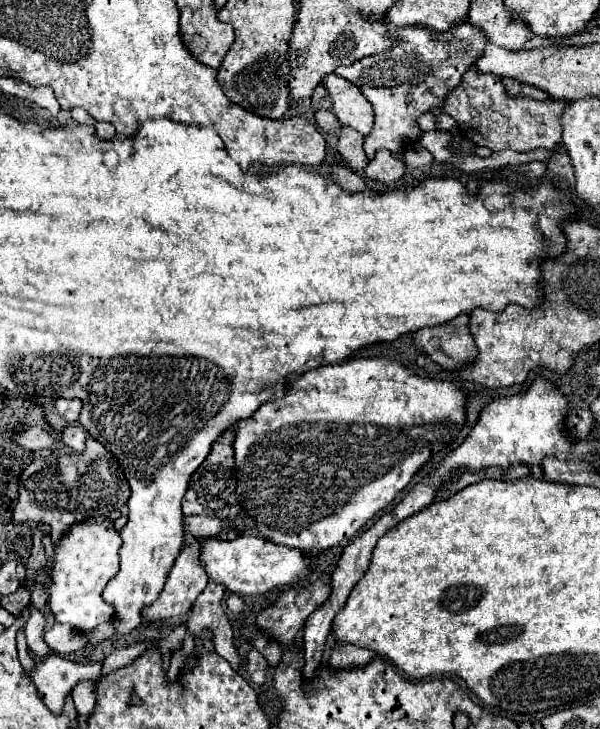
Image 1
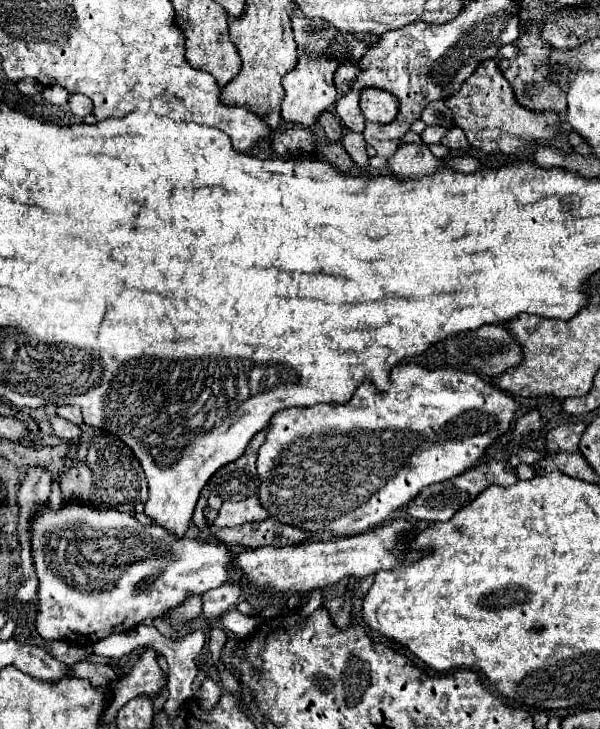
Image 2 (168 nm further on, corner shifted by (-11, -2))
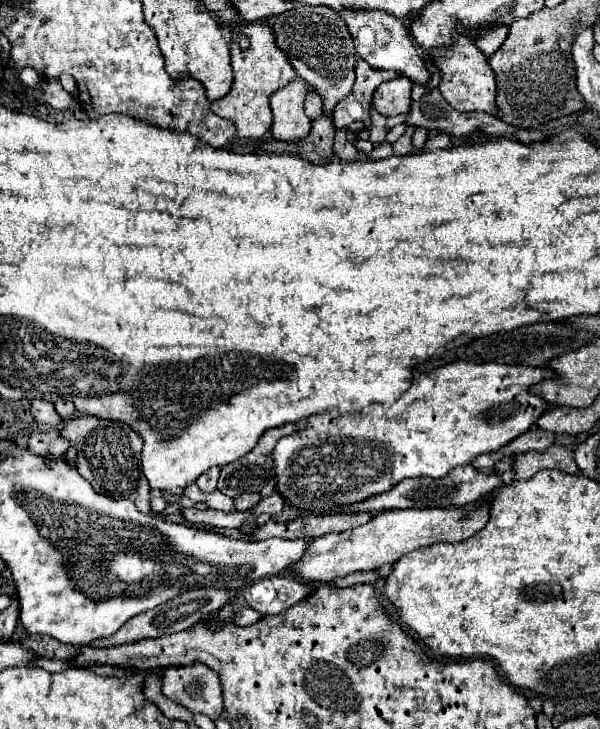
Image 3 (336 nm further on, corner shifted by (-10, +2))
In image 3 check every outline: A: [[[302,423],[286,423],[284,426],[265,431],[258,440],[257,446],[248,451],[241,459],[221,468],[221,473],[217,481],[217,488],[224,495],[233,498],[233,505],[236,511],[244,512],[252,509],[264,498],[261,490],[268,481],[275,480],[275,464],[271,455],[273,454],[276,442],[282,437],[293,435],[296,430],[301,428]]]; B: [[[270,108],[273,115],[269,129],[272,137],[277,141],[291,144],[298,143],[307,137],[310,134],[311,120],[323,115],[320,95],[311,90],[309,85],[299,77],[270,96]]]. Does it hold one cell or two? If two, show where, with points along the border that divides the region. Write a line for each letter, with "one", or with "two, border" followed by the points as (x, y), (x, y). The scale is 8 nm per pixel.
A: two, border (260, 492), (246, 491), (233, 498)
B: two, border (310, 89), (304, 99), (304, 112), (310, 120)

